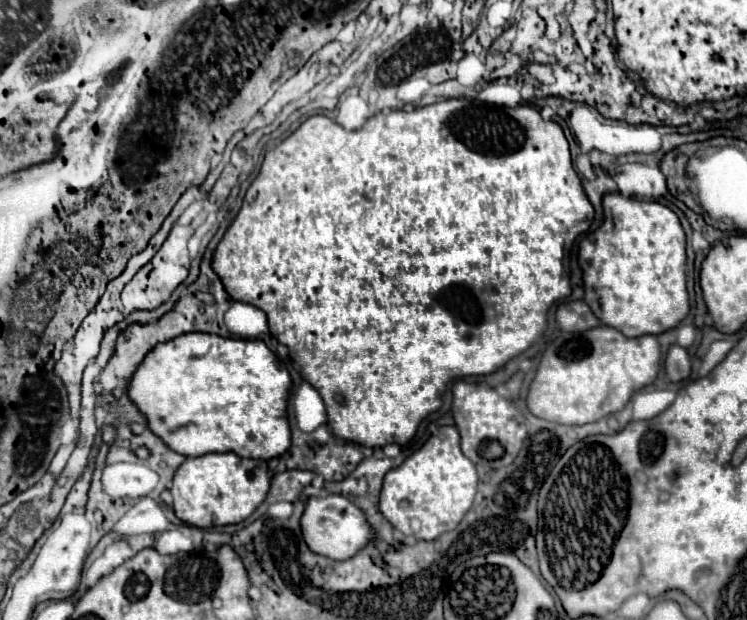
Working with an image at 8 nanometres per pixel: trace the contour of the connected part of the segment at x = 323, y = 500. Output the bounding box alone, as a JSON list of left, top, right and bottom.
[299,494,375,560]

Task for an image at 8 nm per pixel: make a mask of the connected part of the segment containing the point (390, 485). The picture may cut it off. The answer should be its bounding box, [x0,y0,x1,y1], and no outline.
[379,426,475,540]

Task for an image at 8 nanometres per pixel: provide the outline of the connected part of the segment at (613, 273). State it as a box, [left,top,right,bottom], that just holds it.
[579,192,689,336]

